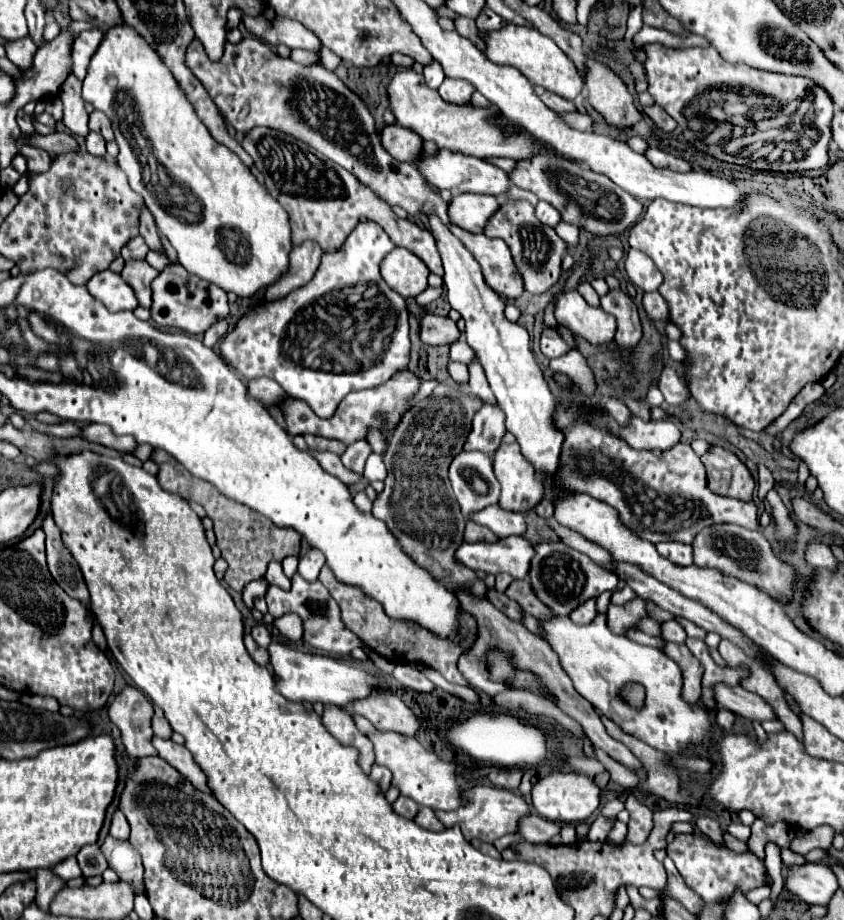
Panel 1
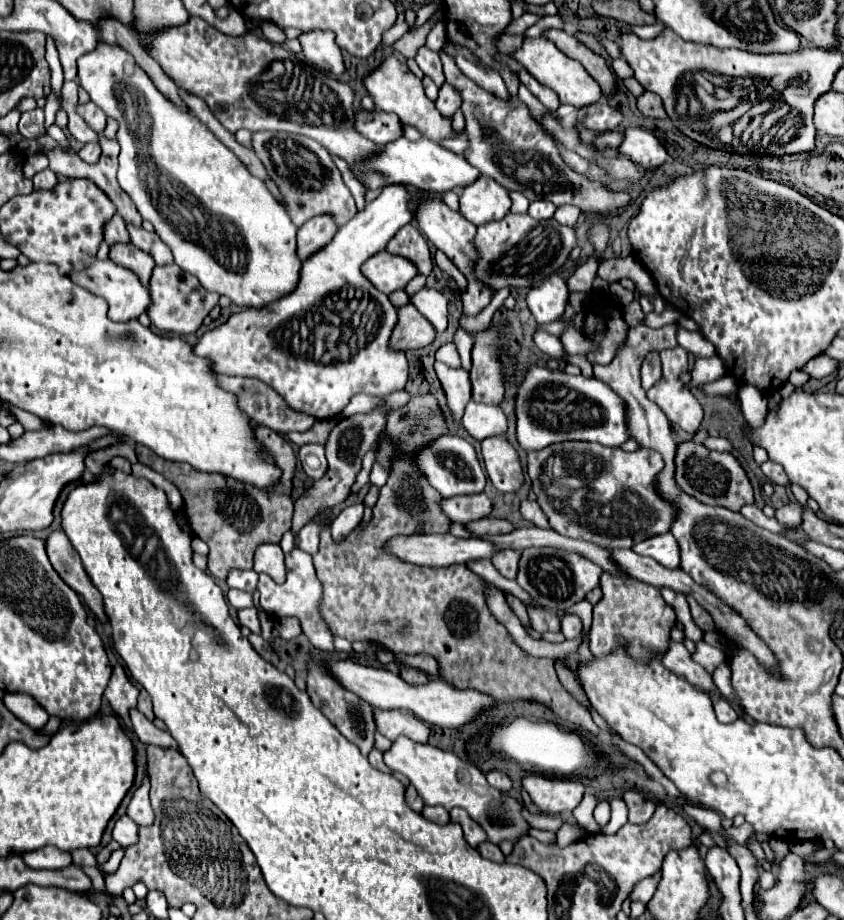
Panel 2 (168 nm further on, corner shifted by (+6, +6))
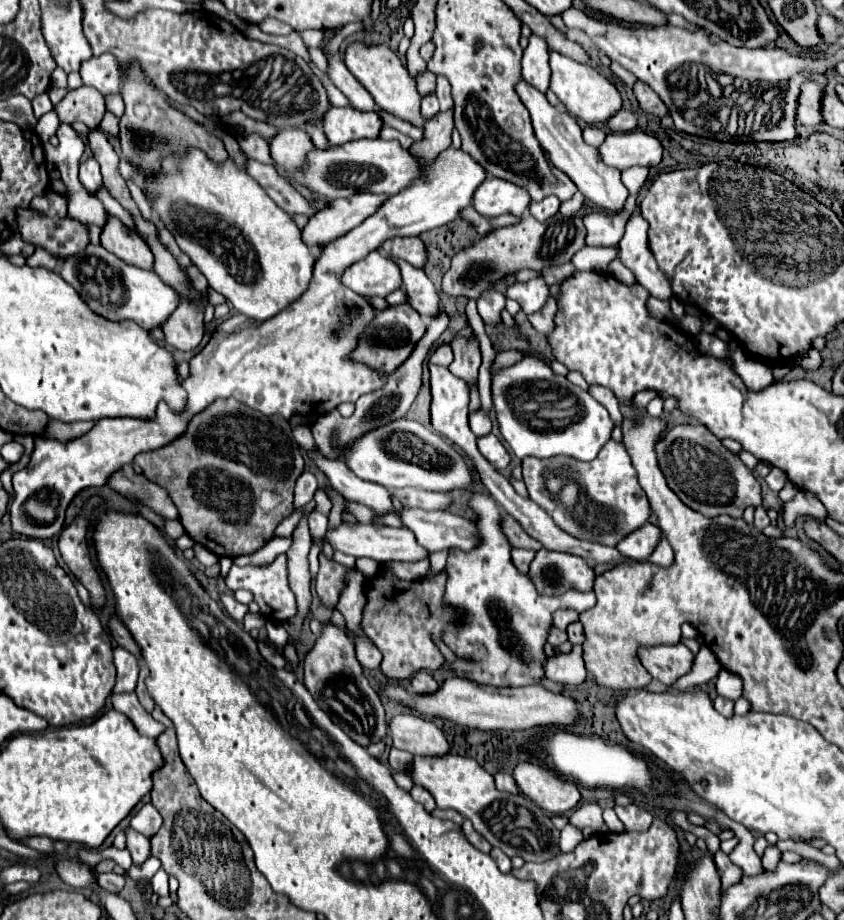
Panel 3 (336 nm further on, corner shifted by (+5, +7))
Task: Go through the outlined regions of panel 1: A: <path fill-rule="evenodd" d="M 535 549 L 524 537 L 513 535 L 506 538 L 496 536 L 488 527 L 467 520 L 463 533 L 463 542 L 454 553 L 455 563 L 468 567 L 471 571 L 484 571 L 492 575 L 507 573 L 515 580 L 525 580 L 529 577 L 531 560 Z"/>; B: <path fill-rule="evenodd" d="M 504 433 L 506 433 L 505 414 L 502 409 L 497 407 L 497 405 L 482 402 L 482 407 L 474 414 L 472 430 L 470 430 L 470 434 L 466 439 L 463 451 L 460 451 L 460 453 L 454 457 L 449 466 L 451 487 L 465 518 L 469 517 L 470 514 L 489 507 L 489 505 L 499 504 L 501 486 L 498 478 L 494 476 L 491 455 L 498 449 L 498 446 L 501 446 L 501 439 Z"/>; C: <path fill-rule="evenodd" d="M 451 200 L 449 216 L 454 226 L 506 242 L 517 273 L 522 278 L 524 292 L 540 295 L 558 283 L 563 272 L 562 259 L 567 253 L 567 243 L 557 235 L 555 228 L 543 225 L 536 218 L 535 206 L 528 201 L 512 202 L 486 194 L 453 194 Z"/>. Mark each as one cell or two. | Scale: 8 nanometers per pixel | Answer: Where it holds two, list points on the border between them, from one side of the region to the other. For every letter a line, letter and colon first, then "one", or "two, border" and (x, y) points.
A: two, border (501, 538), (495, 541), (463, 541)
B: two, border (463, 450), (480, 450), (490, 456)
C: two, border (502, 199), (495, 213), (485, 224), (483, 232)

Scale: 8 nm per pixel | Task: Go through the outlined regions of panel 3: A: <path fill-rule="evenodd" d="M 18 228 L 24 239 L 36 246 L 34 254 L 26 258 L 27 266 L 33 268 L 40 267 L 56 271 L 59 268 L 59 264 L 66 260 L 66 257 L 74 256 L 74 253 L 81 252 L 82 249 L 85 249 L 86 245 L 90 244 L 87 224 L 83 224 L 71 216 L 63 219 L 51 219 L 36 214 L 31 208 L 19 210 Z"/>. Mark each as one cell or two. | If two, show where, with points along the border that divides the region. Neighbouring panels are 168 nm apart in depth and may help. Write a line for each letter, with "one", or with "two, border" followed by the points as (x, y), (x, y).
A: two, border (36, 247), (44, 247), (60, 262)

